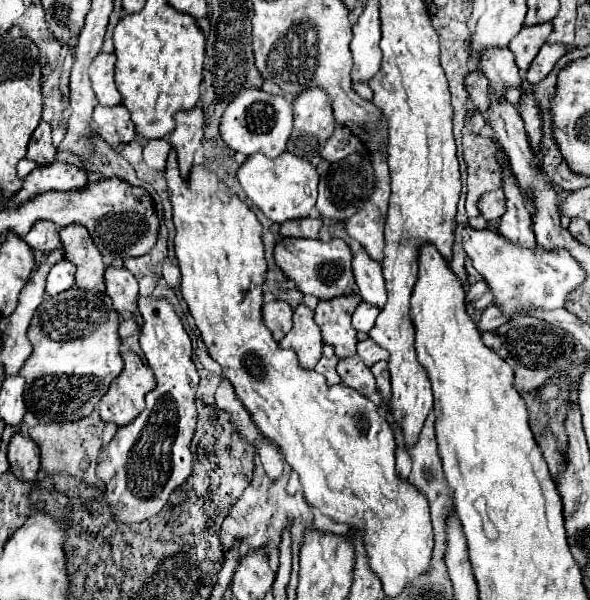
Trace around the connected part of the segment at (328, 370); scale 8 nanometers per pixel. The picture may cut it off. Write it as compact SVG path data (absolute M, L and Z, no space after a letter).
M323 345L323 357L315 365L315 371L327 379L327 385L337 385L341 381L337 375L337 363L339 363L339 359L335 357L333 349L329 345Z

